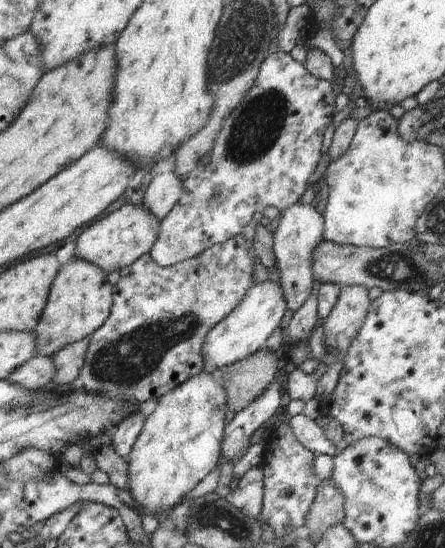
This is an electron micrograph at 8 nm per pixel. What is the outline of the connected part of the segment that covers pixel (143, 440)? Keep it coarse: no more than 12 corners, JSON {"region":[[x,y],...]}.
{"region":[[202,372],[162,396],[127,455],[141,516],[221,462],[226,392]]}

